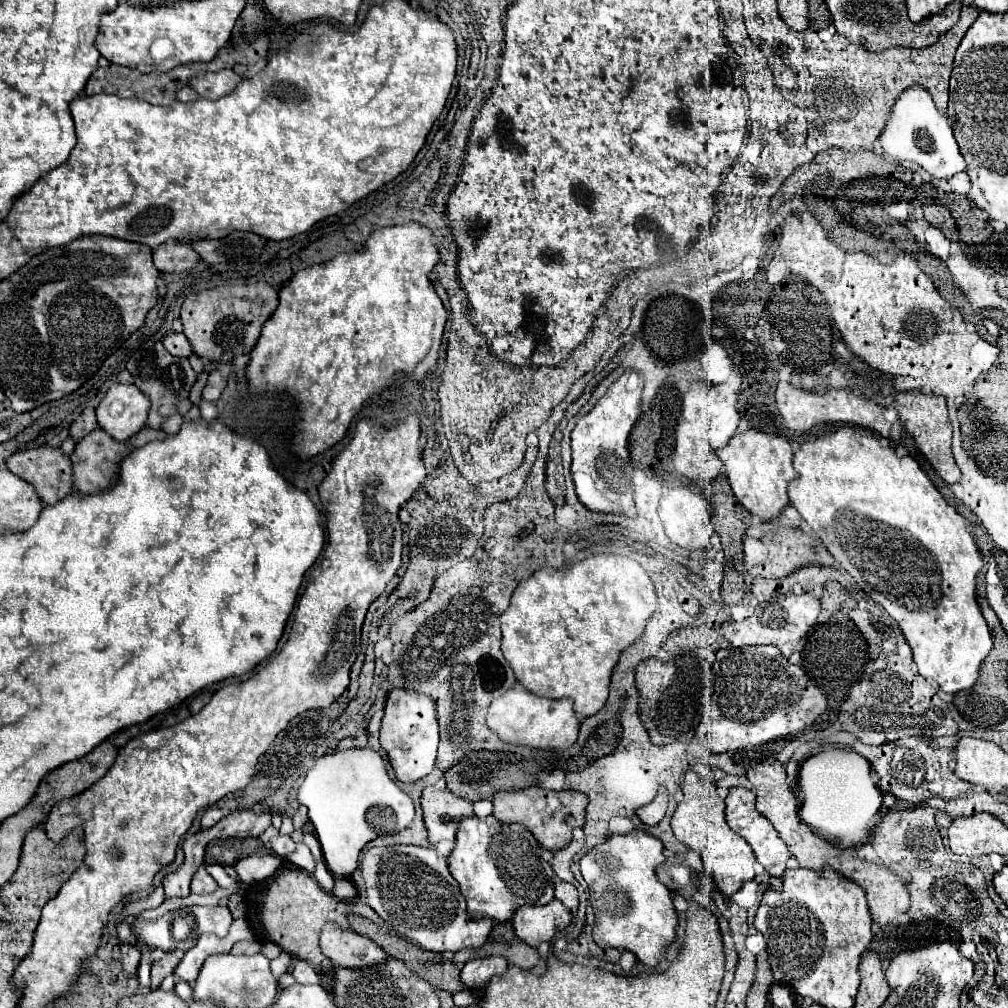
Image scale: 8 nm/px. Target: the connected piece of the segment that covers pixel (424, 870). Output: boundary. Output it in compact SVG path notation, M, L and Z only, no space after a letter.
M385 846L369 848L361 860L361 874L367 886L369 906L401 936L409 938L423 950L431 952L457 952L463 948L479 948L487 942L493 928L493 920L469 920L465 910L465 898L459 892L459 884L447 868L447 860L435 852L435 848L423 846Z

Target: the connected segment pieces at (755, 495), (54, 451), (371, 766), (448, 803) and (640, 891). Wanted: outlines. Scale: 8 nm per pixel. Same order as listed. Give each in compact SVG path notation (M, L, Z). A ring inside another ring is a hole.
M751 428L743 434L735 434L725 448L717 450L717 456L727 468L729 484L735 498L753 516L761 520L771 520L771 518L777 518L781 510L789 504L787 484L789 480L797 478L797 472L793 468L791 446L783 436L771 436Z
M45 444L45 446L37 446L37 448L23 450L23 452L17 452L17 454L9 456L7 458L7 468L13 474L17 474L19 478L33 484L39 498L45 504L55 504L73 490L73 468L69 468L69 460L71 458L65 456L59 448L53 448L53 446Z
M371 746L333 750L331 754L321 756L315 762L315 766L307 772L303 784L299 786L297 802L309 808L309 820L315 826L317 840L321 844L327 868L333 872L333 876L343 876L343 878L351 876L355 872L359 852L367 842L371 842L379 836L397 834L397 832L405 830L413 822L413 816L415 816L411 798L395 784L395 780L389 776L389 772L385 768L385 760Z
M433 786L423 790L421 806L431 844L437 844L441 840L453 842L461 818L473 816L473 802L459 798L449 790L437 790Z
M643 830L623 836L611 834L579 860L595 912L595 942L603 948L629 950L647 966L655 966L665 956L667 946L675 940L677 926L671 892L655 876L655 866L661 862L665 862L663 842Z

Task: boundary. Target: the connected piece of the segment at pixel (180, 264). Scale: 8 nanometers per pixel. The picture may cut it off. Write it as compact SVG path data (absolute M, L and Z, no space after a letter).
M167 240L153 250L153 264L159 272L185 272L197 264L199 256L191 248L191 242Z

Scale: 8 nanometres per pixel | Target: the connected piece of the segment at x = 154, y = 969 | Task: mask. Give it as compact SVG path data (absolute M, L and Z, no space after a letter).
M165 954L165 958L153 962L151 966L151 988L159 988L161 980L167 976L167 974L173 974L173 970L177 968L181 956L179 954Z

